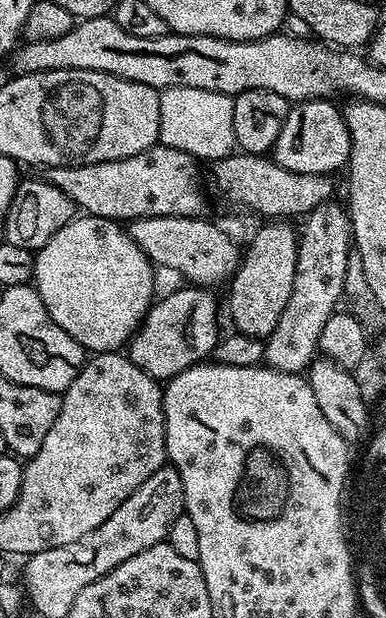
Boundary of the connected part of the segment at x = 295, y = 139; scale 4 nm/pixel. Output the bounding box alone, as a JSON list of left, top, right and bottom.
[273,98,351,175]

